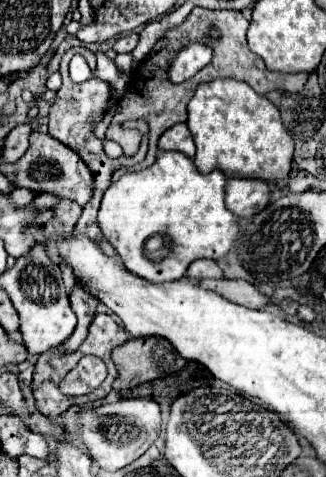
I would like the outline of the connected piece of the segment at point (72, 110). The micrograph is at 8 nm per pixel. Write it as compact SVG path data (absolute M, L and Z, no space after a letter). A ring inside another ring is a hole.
M73 46L73 48L69 48L69 50L63 54L63 58L61 58L61 68L59 68L59 72L61 72L61 76L63 76L63 86L57 90L57 96L55 96L55 100L51 102L51 110L49 110L49 134L51 134L55 140L59 140L59 142L63 142L65 146L69 146L71 150L75 150L75 152L81 156L81 160L83 160L83 162L93 170L93 174L95 174L95 192L93 192L89 204L83 208L83 214L81 214L79 222L75 224L75 234L83 234L83 236L87 236L91 242L97 242L97 244L99 244L99 238L101 238L103 234L101 234L101 228L97 226L97 210L99 210L103 192L105 192L105 190L109 188L109 184L111 184L111 174L113 174L117 168L121 168L121 166L133 166L133 164L137 164L139 160L143 160L145 154L147 154L147 140L145 140L145 138L141 140L139 152L137 152L135 156L121 156L119 160L113 160L113 158L109 158L109 156L105 154L105 150L103 150L103 140L97 138L93 130L95 130L97 124L103 120L103 112L105 112L107 102L109 102L109 98L111 98L111 88L109 88L109 84L107 84L105 80L101 80L101 78L97 78L97 76L89 78L89 80L83 82L83 84L73 84L73 82L71 82L67 68L69 68L69 60L71 60L73 54L77 54L77 52L83 54L85 60L87 60L87 64L89 64L89 68L95 70L95 56L93 56L93 52L87 50L85 46ZM71 98L77 102L77 106L71 106L71 104L69 104Z

